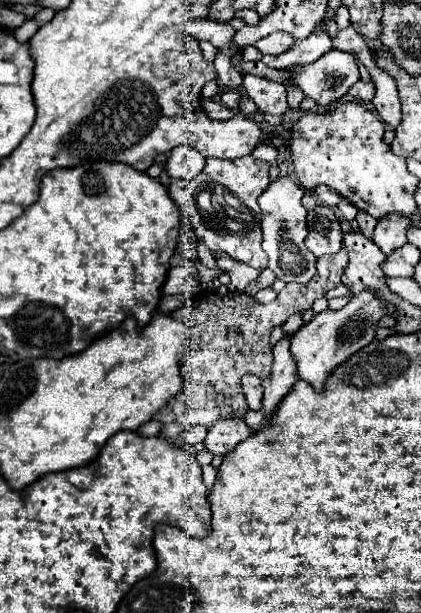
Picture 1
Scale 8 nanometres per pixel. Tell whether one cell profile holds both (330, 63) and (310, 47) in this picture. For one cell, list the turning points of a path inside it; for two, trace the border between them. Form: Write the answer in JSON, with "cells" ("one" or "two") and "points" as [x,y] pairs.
{"cells":"two","points":[[298,66],[312,64],[313,62],[319,60],[319,58],[322,58],[327,52],[329,52],[329,50],[332,49]]}

